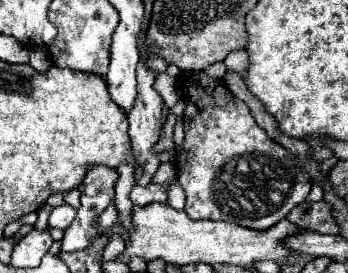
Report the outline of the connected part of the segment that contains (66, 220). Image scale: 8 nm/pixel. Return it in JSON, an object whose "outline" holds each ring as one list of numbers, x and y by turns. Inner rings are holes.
{"outline":[[67,203,53,207,51,215,49,215,49,227,57,227,57,229,67,229,73,223,75,217,75,209]]}

